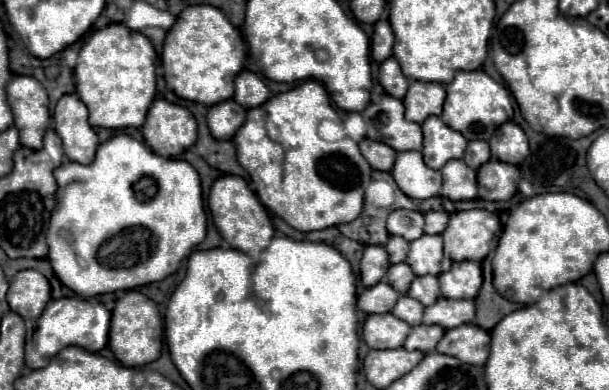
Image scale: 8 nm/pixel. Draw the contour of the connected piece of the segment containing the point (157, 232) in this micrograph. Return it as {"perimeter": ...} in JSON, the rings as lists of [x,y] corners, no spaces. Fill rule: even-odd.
{"perimeter":[[[118,134],[118,136],[112,136],[108,142],[100,144],[98,150],[96,150],[96,160],[92,164],[78,164],[78,162],[70,162],[66,160],[62,166],[58,166],[58,170],[54,170],[54,176],[56,176],[56,181],[58,184],[58,190],[56,193],[56,208],[54,208],[54,214],[52,214],[52,220],[50,220],[48,229],[48,246],[50,246],[50,264],[56,272],[56,276],[70,288],[74,290],[76,294],[84,296],[84,298],[92,298],[92,296],[98,296],[98,294],[106,294],[106,292],[116,292],[116,290],[132,290],[132,288],[138,288],[138,286],[144,286],[144,284],[152,284],[152,282],[158,282],[158,280],[164,280],[166,276],[174,274],[182,260],[186,260],[190,256],[190,252],[204,240],[206,236],[206,212],[204,212],[204,206],[202,206],[202,188],[200,188],[200,178],[198,178],[198,172],[186,162],[186,160],[174,160],[174,158],[162,158],[158,154],[154,154],[148,146],[144,146],[142,142],[134,140],[132,136],[128,134]],[[142,228],[148,236],[146,240],[156,240],[156,246],[154,250],[148,254],[146,260],[136,258],[134,262],[130,262],[130,266],[108,266],[102,262],[100,256],[104,256],[104,252],[98,252],[100,246],[104,246],[104,240],[112,240],[116,234],[124,234],[126,230],[138,230]]]}

